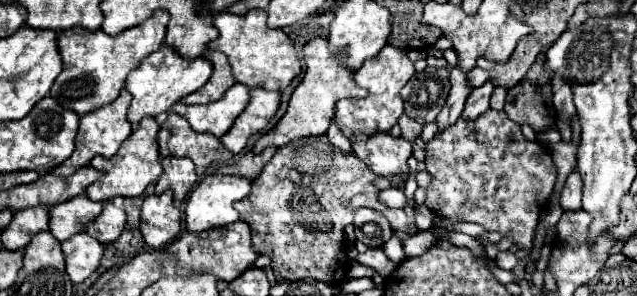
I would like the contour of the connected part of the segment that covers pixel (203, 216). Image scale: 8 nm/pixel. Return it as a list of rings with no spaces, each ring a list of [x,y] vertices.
[[[209,175],[203,179],[203,183],[199,183],[187,203],[185,203],[185,229],[189,233],[201,233],[213,227],[223,227],[223,225],[231,225],[235,221],[239,221],[239,213],[233,207],[235,201],[243,199],[247,193],[251,191],[251,179],[245,177],[235,177],[235,175]]]

